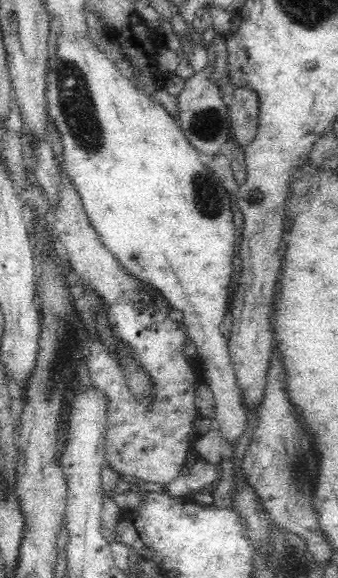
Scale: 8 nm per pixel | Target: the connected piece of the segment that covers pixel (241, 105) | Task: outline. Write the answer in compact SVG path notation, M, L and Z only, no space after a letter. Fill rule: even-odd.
M236 87L227 104L231 117L231 135L235 143L244 148L257 133L257 93L249 87Z

